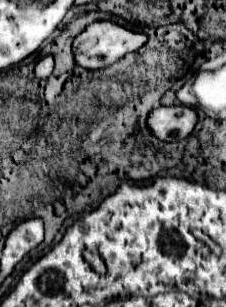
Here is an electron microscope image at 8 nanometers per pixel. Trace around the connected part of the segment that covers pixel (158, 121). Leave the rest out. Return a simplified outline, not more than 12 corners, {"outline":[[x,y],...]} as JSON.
{"outline":[[184,105],[156,107],[148,127],[162,141],[182,141],[196,125]]}

